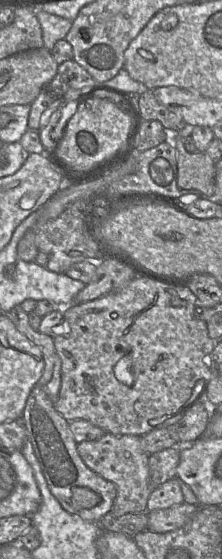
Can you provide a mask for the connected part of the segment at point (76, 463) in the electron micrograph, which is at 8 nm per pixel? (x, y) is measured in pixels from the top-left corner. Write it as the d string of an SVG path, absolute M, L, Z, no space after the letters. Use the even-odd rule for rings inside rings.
M39 384L34 386L19 420L27 430L27 439L32 444L52 495L68 513L76 514L84 521L98 523L112 509L117 496L116 486L113 482L104 479L85 465L78 454L77 443L70 430L70 422L57 412L55 401L47 395L45 387ZM75 488L91 489L100 495L101 502L91 509L79 509L73 501Z

